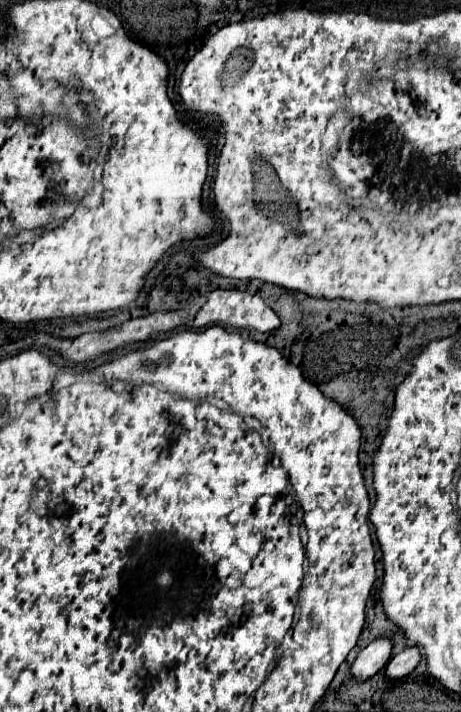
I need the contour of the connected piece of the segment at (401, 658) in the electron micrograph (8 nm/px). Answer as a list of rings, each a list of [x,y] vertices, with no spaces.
[[[407,647],[401,653],[397,653],[389,663],[387,663],[387,677],[389,679],[401,679],[407,673],[411,673],[419,661],[421,661],[421,647]]]

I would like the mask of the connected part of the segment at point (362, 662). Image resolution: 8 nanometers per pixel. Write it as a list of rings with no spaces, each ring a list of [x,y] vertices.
[[[379,635],[377,639],[373,639],[355,659],[351,673],[355,675],[355,679],[367,679],[371,675],[375,675],[381,667],[385,667],[385,663],[391,657],[391,649],[393,649],[393,637],[391,635]]]

